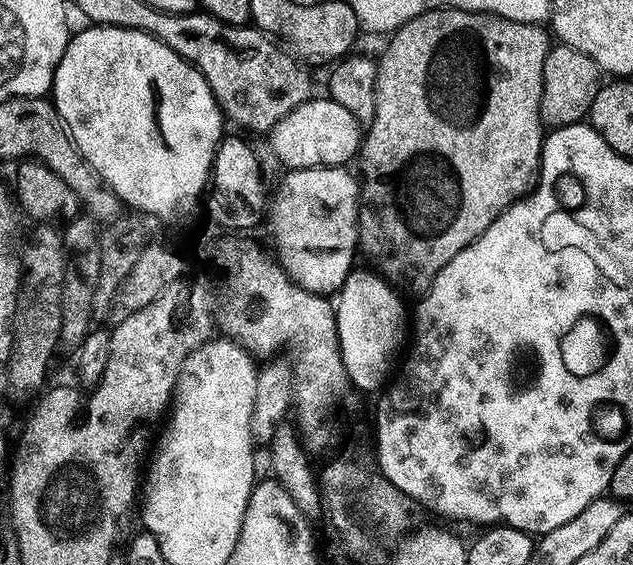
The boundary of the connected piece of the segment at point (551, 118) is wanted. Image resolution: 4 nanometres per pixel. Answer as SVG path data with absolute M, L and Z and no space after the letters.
M555 43L546 55L542 74L542 97L538 103L538 112L542 115L543 125L553 130L583 123L589 117L592 102L603 83L602 69L592 58L588 58L588 54L567 44Z

